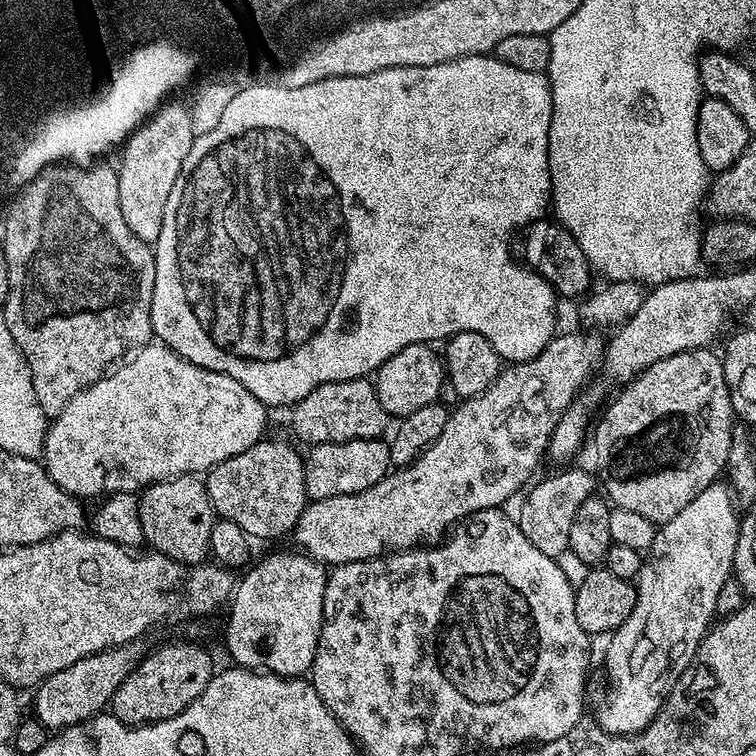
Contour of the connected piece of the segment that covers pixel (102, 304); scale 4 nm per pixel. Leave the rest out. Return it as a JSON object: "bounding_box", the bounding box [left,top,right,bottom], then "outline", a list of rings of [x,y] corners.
{"bounding_box":[2,162,156,418],"outline":[[[104,162],[89,167],[47,167],[8,204],[10,205],[8,213],[4,216],[2,251],[6,254],[6,264],[10,274],[10,290],[6,302],[2,305],[2,319],[6,322],[14,342],[26,358],[34,382],[34,394],[38,398],[38,406],[42,406],[45,416],[49,418],[55,418],[58,414],[62,414],[62,410],[66,410],[68,403],[82,389],[89,388],[94,381],[105,375],[113,365],[123,361],[133,350],[143,348],[154,336],[152,299],[154,298],[154,282],[156,281],[156,253],[153,245],[146,243],[142,238],[138,238],[138,234],[134,234],[134,230],[130,230],[130,226],[126,226],[126,218],[122,218],[122,206],[118,198],[117,169],[115,167],[107,168],[102,163]]]}

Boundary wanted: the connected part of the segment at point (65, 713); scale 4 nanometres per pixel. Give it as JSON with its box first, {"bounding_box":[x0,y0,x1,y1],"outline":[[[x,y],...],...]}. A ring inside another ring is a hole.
{"bounding_box":[35,639,146,730],"outline":[[[143,639],[131,640],[113,648],[102,650],[98,654],[90,654],[74,666],[66,666],[66,670],[58,670],[50,678],[46,678],[35,689],[36,712],[39,720],[49,730],[68,728],[71,724],[81,724],[83,720],[103,713],[112,703],[112,695],[130,678],[130,674],[144,661],[146,655]]]}

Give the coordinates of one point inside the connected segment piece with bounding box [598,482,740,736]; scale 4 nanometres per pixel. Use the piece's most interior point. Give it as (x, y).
(684, 571)

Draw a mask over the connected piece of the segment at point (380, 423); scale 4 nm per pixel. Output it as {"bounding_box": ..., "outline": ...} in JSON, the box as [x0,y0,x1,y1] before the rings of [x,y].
{"bounding_box":[291,379,390,445],"outline":[[[371,379],[339,380],[323,384],[314,389],[306,398],[291,405],[292,432],[300,440],[305,440],[305,445],[329,444],[330,442],[346,442],[347,440],[379,440],[389,431],[390,417],[386,410],[382,410],[382,402],[378,402],[375,383]]]}

